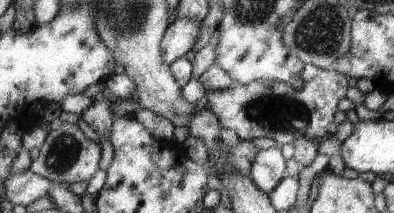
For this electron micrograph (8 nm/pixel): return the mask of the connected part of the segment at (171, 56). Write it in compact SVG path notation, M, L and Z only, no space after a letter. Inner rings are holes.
M179 17L170 24L162 42L165 62L169 66L184 57L189 50L193 50L195 42L201 34L200 23L201 21Z

